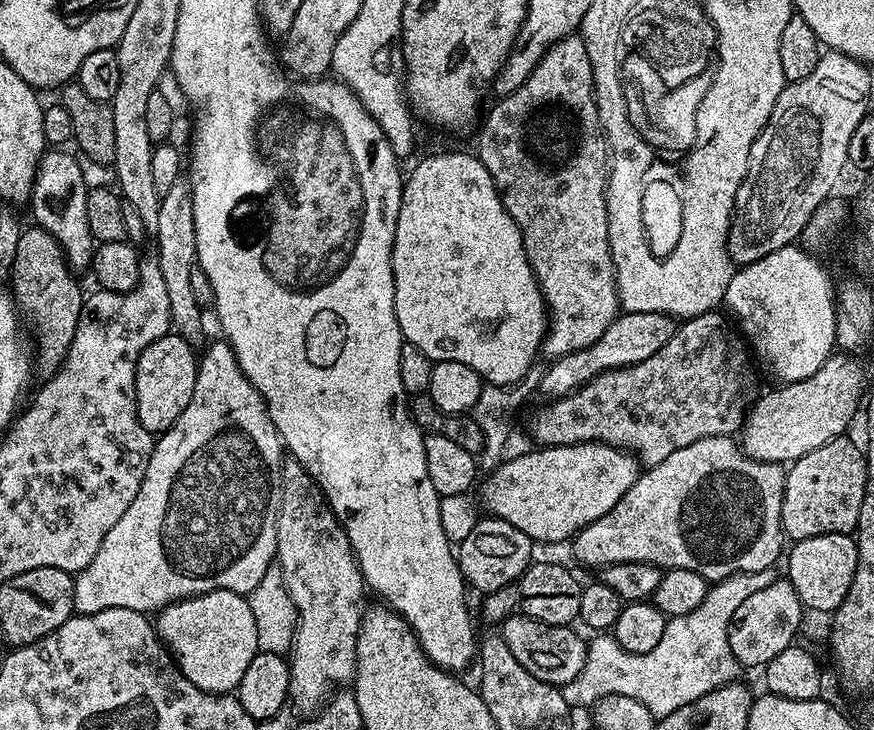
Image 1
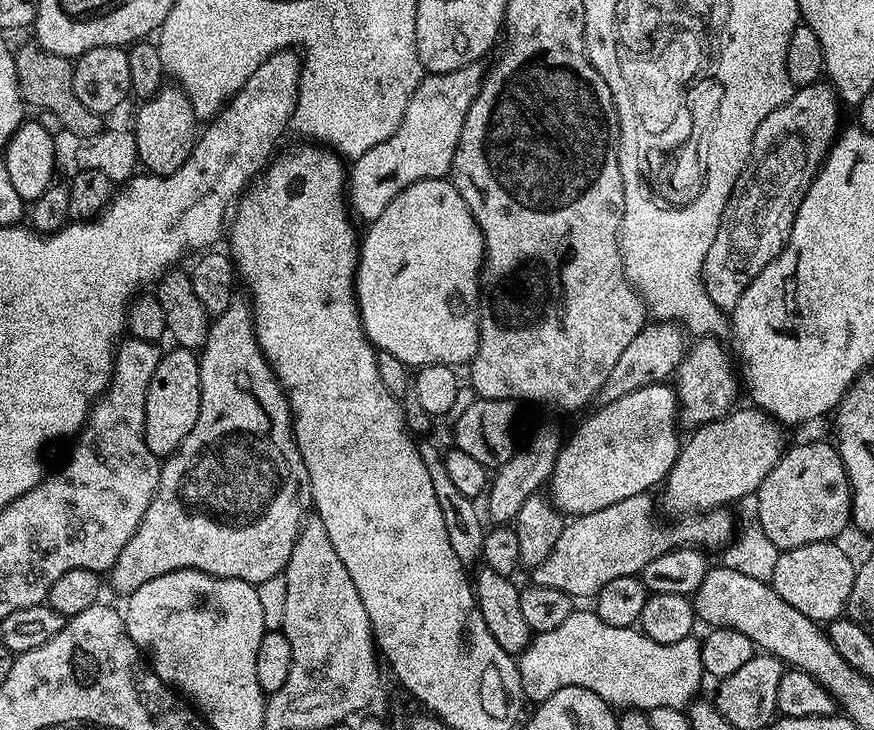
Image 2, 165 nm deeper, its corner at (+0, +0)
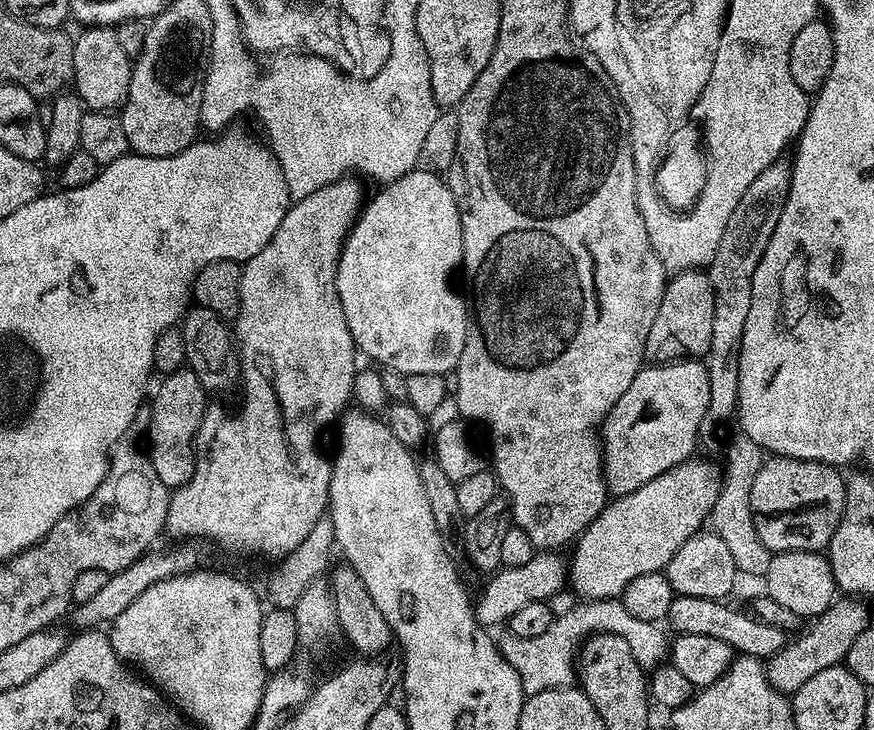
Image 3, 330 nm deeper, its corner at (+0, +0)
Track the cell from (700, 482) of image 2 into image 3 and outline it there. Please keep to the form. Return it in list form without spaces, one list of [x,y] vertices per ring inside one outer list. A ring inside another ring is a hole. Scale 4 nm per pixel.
[[[696,459],[683,460],[678,466],[666,470],[666,474],[658,474],[654,482],[646,482],[646,486],[638,486],[638,490],[625,496],[609,499],[598,518],[594,518],[594,522],[586,526],[584,533],[576,537],[571,549],[572,560],[570,556],[570,563],[566,568],[566,580],[580,598],[585,601],[620,598],[634,578],[667,568],[670,558],[678,554],[678,546],[682,546],[686,538],[705,527],[720,493],[722,474],[717,465],[715,468],[708,460]]]

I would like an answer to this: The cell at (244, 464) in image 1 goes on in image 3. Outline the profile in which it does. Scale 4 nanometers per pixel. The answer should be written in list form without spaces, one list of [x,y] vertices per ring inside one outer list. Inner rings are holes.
[[[351,175],[343,176],[295,201],[286,210],[278,230],[274,230],[274,238],[254,258],[243,261],[234,344],[238,349],[244,401],[236,413],[227,412],[220,404],[209,403],[205,407],[196,435],[196,469],[190,482],[175,489],[168,501],[164,532],[172,535],[173,541],[209,540],[228,552],[283,558],[314,530],[314,522],[326,515],[332,461],[320,449],[320,435],[331,424],[333,427],[349,407],[358,371],[358,349],[346,326],[346,314],[342,314],[336,271],[344,239],[366,203],[359,182]]]

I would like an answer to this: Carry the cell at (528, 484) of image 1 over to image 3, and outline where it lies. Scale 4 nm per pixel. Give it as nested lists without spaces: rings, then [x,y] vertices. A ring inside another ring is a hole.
[[[699,359],[641,367],[630,390],[614,402],[604,420],[602,447],[609,493],[613,497],[630,494],[689,459],[696,439],[701,439],[702,418],[709,406],[708,369]]]

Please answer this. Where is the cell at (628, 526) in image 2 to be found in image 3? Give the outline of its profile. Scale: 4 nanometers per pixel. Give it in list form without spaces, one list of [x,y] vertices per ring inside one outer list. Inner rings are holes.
[[[544,550],[530,558],[526,566],[501,567],[495,574],[489,575],[487,580],[488,585],[485,586],[480,601],[477,599],[474,604],[476,621],[485,626],[504,626],[510,618],[514,618],[514,614],[521,606],[539,600],[551,601],[552,596],[558,595],[566,588],[566,560],[555,551]]]

